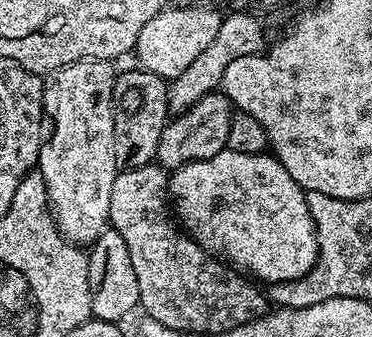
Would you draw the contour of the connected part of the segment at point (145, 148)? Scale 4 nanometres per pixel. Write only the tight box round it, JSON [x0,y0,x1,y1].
[114,67,170,170]

